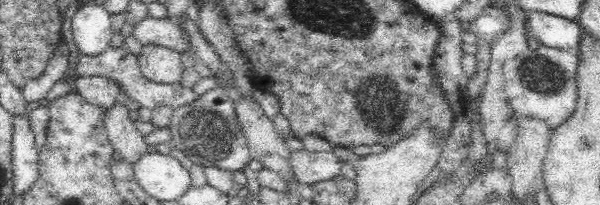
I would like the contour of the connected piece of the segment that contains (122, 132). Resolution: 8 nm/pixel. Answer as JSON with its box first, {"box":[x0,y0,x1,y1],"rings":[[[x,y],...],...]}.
{"box":[104,92,147,165],"rings":[[[121,92],[118,96],[112,108],[105,110],[104,124],[114,152],[133,165],[139,156],[147,154],[147,143],[130,119],[130,110],[123,102]]]}

